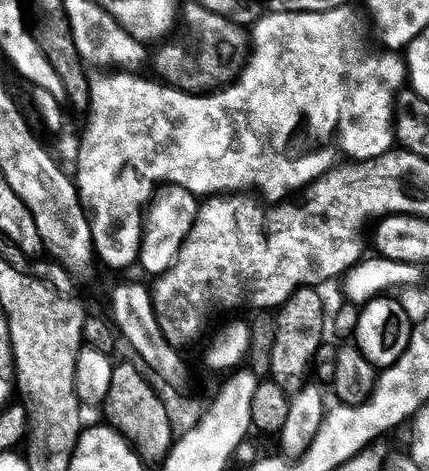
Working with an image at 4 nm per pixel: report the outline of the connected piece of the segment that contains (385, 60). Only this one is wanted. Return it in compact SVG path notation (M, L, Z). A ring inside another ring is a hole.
M395 53L378 54L371 62L375 67L375 75L383 75L383 79L371 79L367 87L363 87L363 95L359 91L351 91L351 103L347 103L347 111L343 111L343 139L348 149L347 157L354 162L373 160L394 150L397 140L395 137L395 112L397 98L401 85L406 84L409 72L402 56Z

